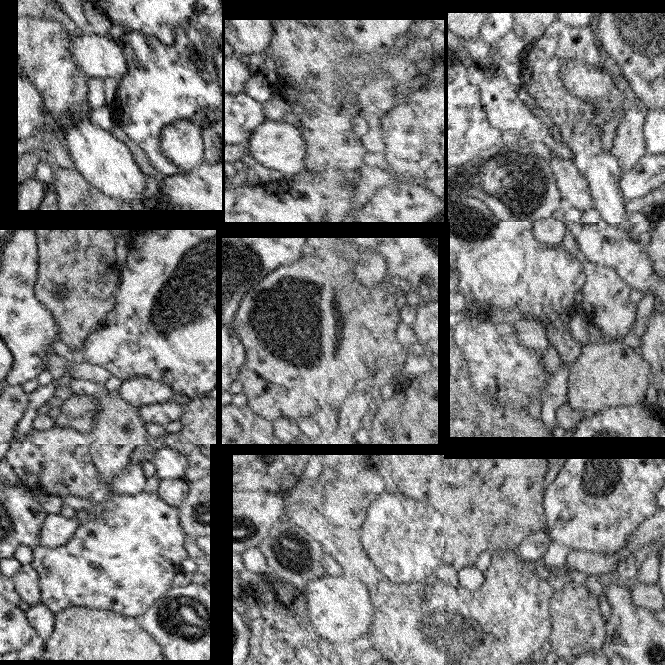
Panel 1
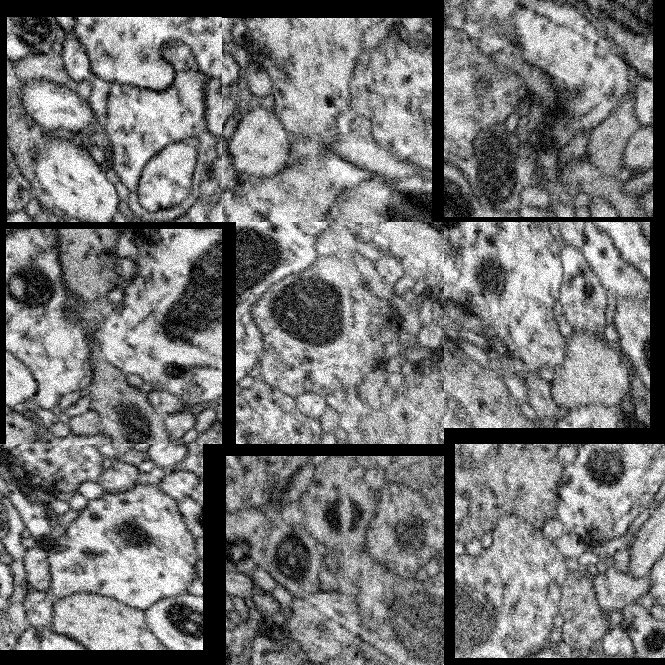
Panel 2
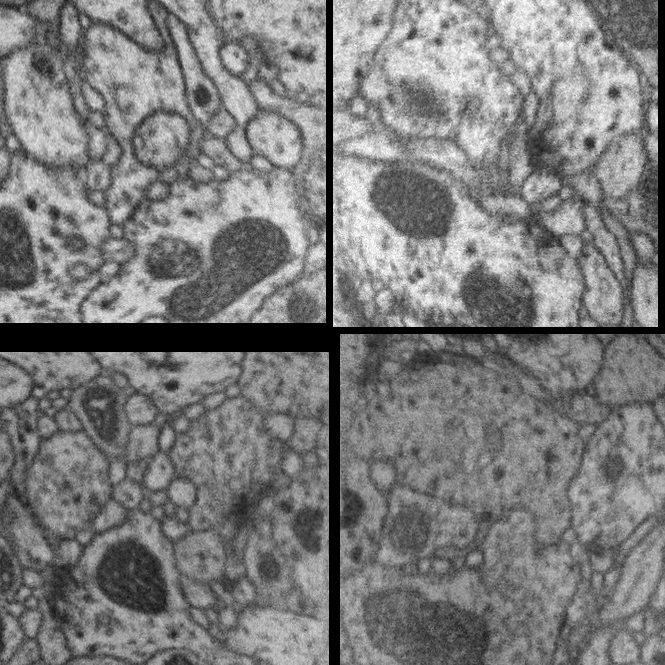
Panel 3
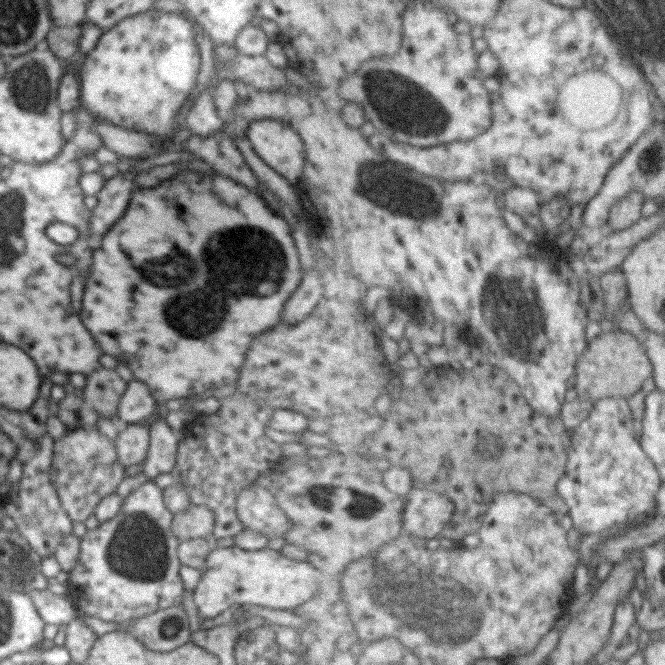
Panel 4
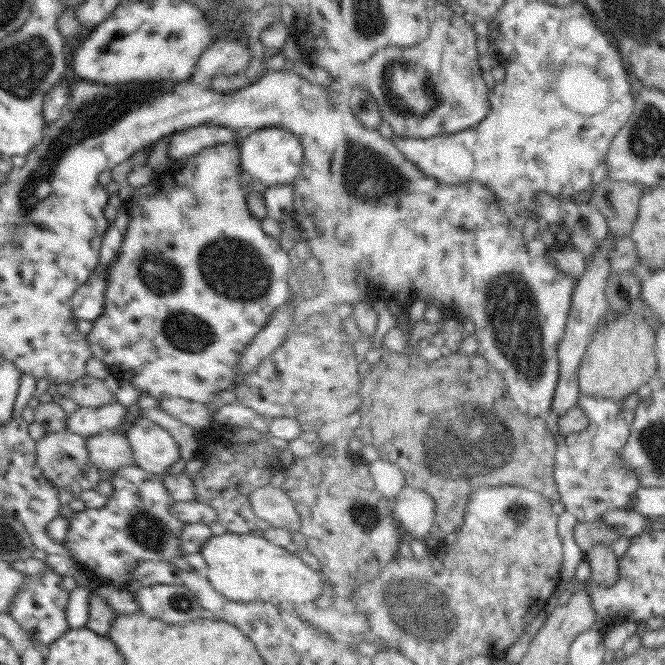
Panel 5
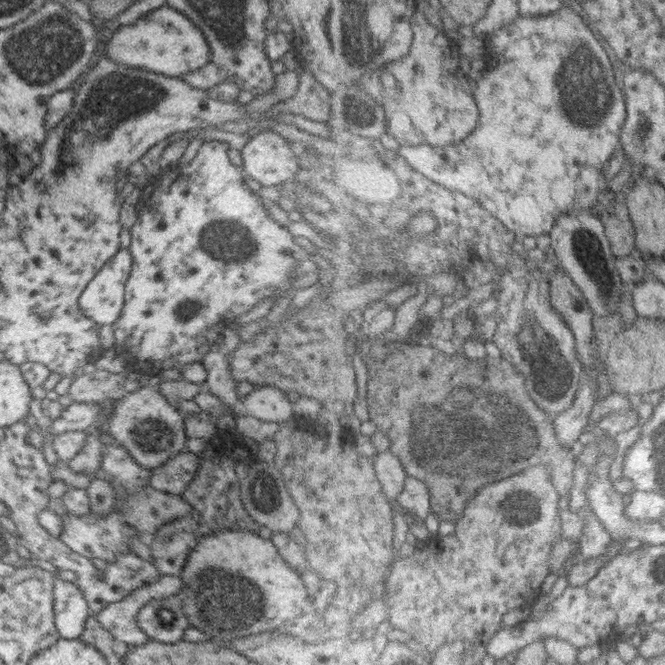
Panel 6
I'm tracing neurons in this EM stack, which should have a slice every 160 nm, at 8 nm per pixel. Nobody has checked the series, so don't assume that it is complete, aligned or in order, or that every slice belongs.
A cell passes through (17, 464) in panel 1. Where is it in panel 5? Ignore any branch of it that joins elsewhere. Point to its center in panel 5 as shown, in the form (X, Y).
(63, 463)

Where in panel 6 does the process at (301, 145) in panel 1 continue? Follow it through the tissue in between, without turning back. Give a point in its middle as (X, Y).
(266, 156)

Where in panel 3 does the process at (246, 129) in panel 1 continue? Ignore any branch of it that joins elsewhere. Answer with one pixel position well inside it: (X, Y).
(202, 95)

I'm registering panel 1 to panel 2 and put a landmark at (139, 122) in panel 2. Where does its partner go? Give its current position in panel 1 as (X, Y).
(144, 82)

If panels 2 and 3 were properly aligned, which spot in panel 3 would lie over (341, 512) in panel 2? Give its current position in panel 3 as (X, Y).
(320, 530)

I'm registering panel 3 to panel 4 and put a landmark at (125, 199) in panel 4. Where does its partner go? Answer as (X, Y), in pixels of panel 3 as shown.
(136, 198)

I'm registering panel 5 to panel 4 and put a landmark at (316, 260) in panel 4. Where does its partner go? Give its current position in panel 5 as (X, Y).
(303, 267)

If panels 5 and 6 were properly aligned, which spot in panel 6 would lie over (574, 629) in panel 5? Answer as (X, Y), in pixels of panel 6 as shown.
(562, 636)

